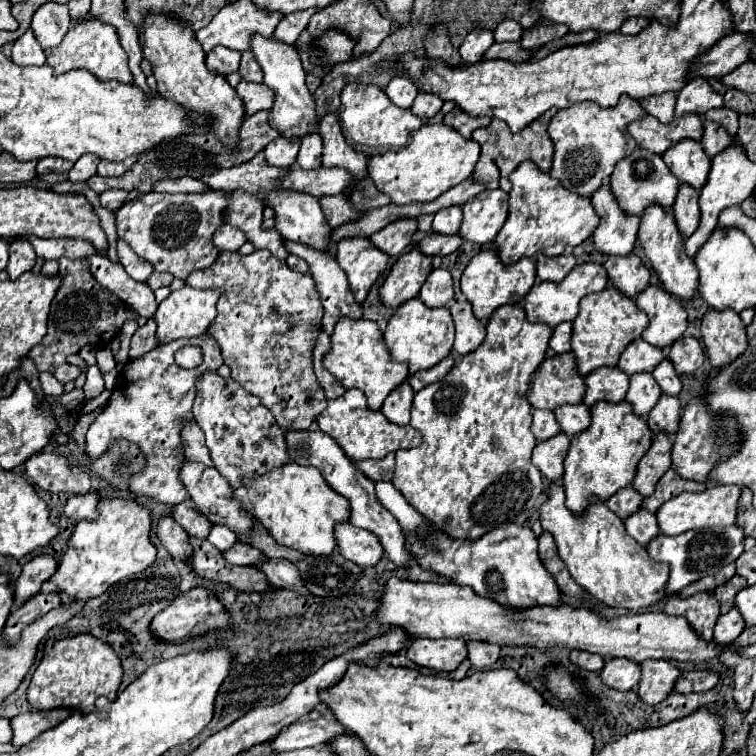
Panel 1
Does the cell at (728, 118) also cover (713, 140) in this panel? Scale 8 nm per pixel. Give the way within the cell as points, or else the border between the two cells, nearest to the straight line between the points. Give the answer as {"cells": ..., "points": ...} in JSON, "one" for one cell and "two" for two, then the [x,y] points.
{"cells":"two","points":[[703,117],[709,117],[710,121],[715,121],[716,123],[719,123],[731,135],[732,139]]}

